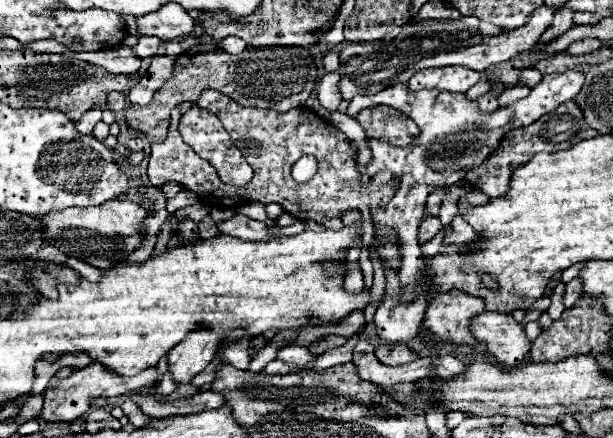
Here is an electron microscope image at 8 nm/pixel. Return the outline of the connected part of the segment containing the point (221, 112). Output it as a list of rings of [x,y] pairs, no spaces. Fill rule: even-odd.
[[[210,89],[200,95],[196,105],[208,109],[222,121],[234,145],[244,153],[248,165],[254,169],[252,183],[242,189],[242,201],[274,201],[280,203],[284,211],[292,213],[296,219],[318,223],[322,223],[324,219],[342,217],[346,209],[358,205],[358,191],[352,189],[358,183],[358,169],[352,159],[354,149],[350,147],[350,141],[342,131],[338,131],[338,127],[326,123],[308,107],[296,107],[288,113],[242,107],[236,101],[230,101],[230,97]],[[302,155],[314,155],[318,161],[318,171],[308,183],[296,183],[290,175],[292,165]]]

